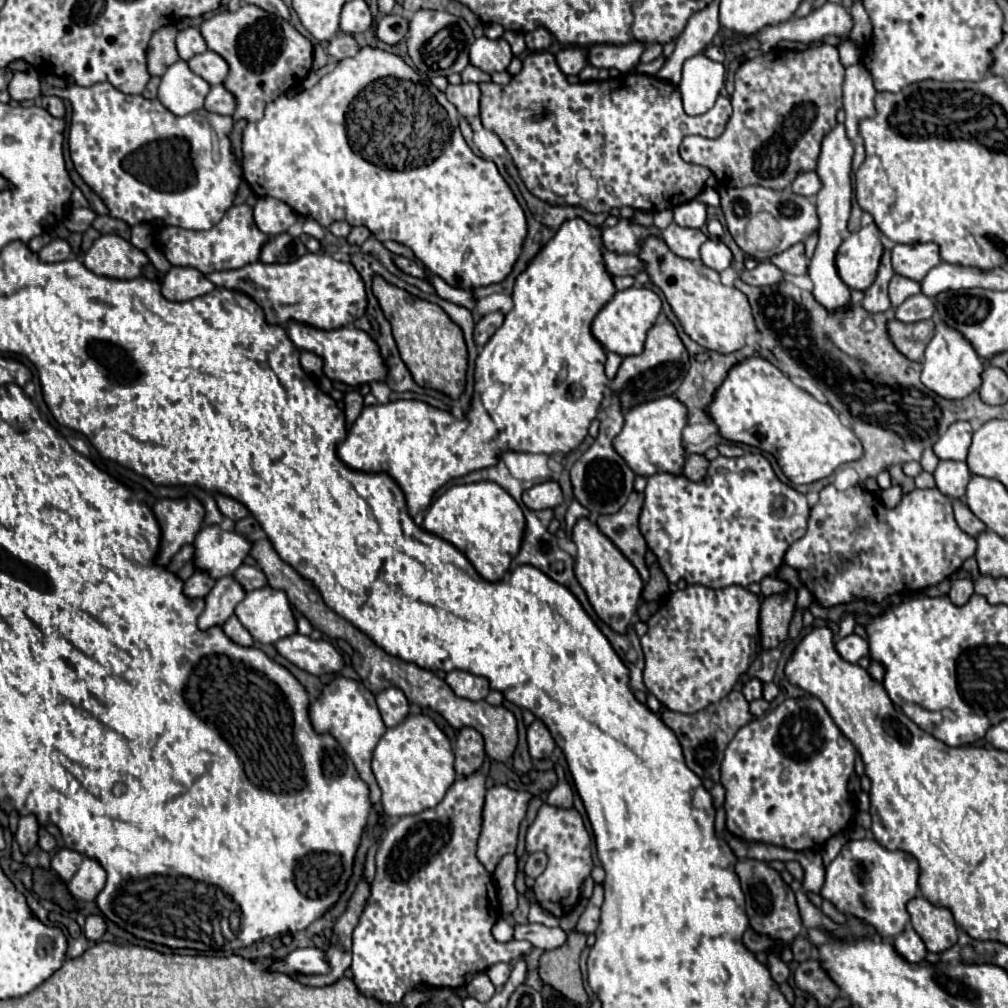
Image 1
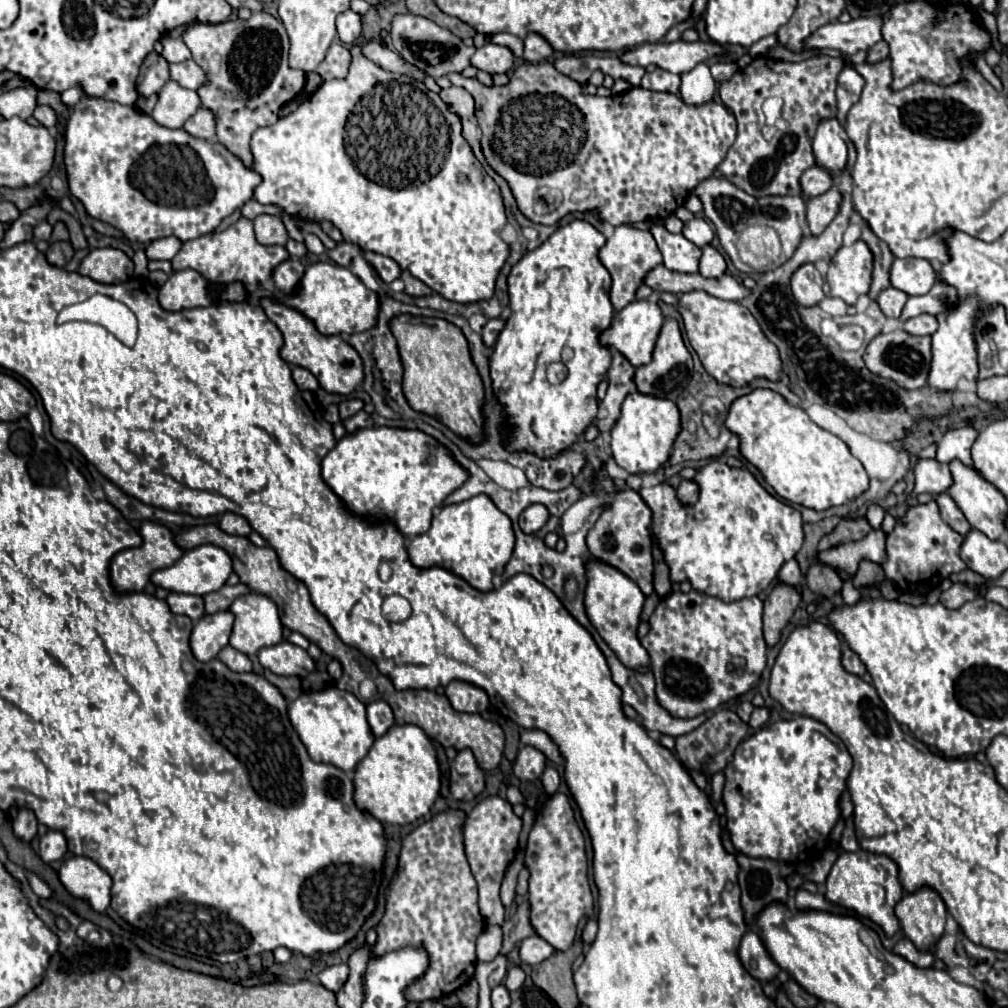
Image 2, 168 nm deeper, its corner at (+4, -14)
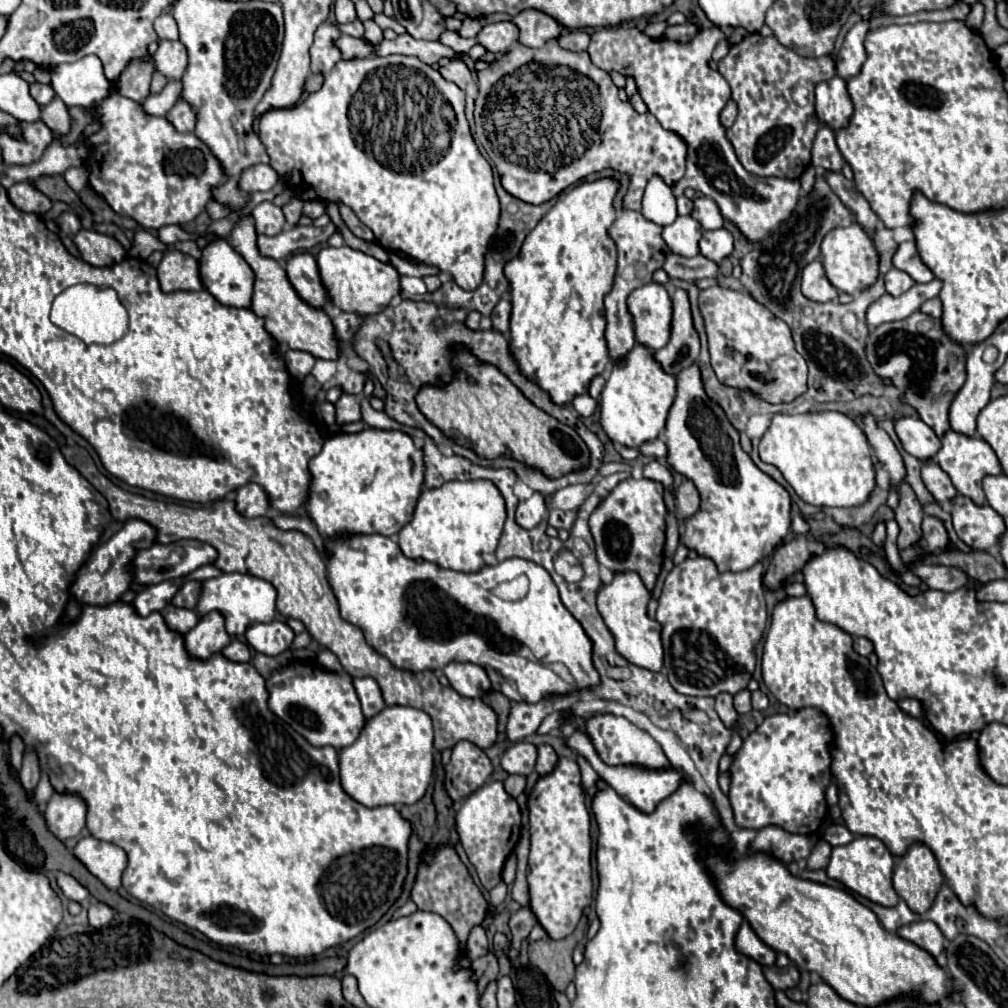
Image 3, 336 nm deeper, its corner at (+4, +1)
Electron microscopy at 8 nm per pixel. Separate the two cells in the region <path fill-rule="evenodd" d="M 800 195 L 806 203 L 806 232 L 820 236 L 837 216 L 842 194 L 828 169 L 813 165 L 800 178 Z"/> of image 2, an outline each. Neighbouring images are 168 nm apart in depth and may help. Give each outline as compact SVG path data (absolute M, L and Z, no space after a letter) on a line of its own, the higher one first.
M813 165L812 168L805 169L800 178L801 199L806 203L814 196L828 192L834 181L828 169L821 168L820 165Z
M835 180L828 192L806 202L806 232L809 235L817 237L827 229L841 207L841 196L838 181Z

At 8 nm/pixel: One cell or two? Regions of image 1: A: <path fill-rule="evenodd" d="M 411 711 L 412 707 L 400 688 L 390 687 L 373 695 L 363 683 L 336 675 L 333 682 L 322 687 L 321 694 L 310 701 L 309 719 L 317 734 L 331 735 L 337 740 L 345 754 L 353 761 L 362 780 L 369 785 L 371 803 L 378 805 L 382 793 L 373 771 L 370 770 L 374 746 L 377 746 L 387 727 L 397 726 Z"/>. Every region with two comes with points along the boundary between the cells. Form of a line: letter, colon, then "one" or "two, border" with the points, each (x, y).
A: two, border (376, 695), (375, 703), (380, 718), (386, 727)

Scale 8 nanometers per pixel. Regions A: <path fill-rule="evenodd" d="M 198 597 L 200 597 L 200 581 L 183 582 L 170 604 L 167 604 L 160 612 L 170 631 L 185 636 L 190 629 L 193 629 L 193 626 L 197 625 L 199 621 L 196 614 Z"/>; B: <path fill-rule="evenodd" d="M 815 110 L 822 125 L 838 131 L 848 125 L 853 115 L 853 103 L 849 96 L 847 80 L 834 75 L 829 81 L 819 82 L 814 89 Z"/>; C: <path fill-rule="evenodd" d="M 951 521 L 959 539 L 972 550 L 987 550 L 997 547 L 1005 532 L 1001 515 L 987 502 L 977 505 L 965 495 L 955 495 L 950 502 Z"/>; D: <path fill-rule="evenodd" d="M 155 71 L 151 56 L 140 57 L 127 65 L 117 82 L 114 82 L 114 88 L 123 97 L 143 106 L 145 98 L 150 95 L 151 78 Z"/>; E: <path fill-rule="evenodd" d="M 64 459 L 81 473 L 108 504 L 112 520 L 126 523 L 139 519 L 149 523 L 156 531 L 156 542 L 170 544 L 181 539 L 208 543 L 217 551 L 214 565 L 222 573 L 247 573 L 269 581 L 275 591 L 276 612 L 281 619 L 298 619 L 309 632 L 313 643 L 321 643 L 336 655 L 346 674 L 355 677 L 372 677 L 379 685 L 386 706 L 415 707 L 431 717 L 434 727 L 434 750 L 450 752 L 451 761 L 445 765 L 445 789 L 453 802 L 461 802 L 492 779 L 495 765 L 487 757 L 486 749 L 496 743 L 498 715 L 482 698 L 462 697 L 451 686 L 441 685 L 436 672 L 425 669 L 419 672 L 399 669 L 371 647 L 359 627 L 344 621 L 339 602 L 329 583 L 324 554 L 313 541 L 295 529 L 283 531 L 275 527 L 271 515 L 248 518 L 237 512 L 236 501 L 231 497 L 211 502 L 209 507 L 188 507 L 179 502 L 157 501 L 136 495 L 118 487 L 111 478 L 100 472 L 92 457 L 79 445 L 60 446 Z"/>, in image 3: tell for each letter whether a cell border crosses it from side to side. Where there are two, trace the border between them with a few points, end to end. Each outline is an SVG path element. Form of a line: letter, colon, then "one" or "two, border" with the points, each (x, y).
A: two, border (169, 604), (182, 608), (195, 610)
B: one
C: one
D: one
E: two, border (484, 749), (470, 740), (463, 739), (459, 740), (450, 751)

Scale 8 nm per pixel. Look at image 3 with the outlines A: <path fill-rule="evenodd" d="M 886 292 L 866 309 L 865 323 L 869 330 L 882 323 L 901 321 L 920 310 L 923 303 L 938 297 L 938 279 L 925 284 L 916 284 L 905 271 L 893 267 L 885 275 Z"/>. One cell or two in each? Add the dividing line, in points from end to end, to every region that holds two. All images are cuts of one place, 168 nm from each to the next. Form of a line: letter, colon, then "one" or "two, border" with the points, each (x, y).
A: two, border (915, 284), (896, 296), (887, 293)

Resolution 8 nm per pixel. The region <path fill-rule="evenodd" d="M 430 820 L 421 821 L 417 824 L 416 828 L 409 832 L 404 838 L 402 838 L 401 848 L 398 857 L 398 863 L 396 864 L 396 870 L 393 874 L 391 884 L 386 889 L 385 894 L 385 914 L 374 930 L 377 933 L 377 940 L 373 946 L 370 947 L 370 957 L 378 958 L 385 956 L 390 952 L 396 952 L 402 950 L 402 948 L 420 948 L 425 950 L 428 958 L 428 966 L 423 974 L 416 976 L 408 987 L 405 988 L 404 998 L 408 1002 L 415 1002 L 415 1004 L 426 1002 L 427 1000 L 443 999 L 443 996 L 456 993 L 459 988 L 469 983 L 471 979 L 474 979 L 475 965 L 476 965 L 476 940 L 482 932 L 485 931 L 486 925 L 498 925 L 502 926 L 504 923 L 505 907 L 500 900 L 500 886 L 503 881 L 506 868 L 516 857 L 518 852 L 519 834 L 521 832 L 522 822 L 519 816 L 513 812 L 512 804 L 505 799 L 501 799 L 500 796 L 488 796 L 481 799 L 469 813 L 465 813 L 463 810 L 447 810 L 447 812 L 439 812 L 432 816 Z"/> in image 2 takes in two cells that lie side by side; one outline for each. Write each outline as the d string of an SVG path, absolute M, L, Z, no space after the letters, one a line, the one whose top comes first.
M498 795L481 799L466 816L465 828L462 829L465 855L473 877L476 877L480 914L488 925L502 926L506 918L499 889L506 872L505 869L514 860L518 852L521 820L513 812L512 804L509 804L506 799L501 799Z
M447 810L447 812L439 812L432 816L430 820L421 821L417 824L416 828L409 832L404 838L402 838L401 848L398 857L398 863L396 864L396 870L393 874L391 884L386 889L385 894L385 914L374 930L377 933L377 940L373 946L370 947L370 957L378 958L385 956L390 952L396 952L402 950L402 948L420 948L425 950L428 958L428 966L423 974L416 976L408 987L405 988L404 998L408 1002L415 1002L415 1004L426 1002L427 1000L443 999L443 996L456 993L459 988L469 983L471 979L474 979L475 965L476 965L476 940L482 932L485 931L486 921L483 919L482 914L478 907L478 887L476 877L473 877L468 860L465 855L465 843L462 829L465 828L467 813L463 810Z

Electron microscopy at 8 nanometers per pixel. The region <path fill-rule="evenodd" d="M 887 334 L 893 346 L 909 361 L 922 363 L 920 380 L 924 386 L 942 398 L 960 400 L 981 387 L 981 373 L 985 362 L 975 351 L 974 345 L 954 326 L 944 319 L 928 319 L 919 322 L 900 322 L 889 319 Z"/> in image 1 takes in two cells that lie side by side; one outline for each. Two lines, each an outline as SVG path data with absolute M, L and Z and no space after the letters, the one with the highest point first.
M889 319L887 334L893 346L909 361L920 362L924 360L926 346L933 339L936 329L936 320L920 320L919 322L900 322Z
M944 319L936 320L935 334L924 352L920 380L924 386L942 398L960 400L970 396L981 387L981 373L985 362L975 351L974 345L954 326L948 326Z

